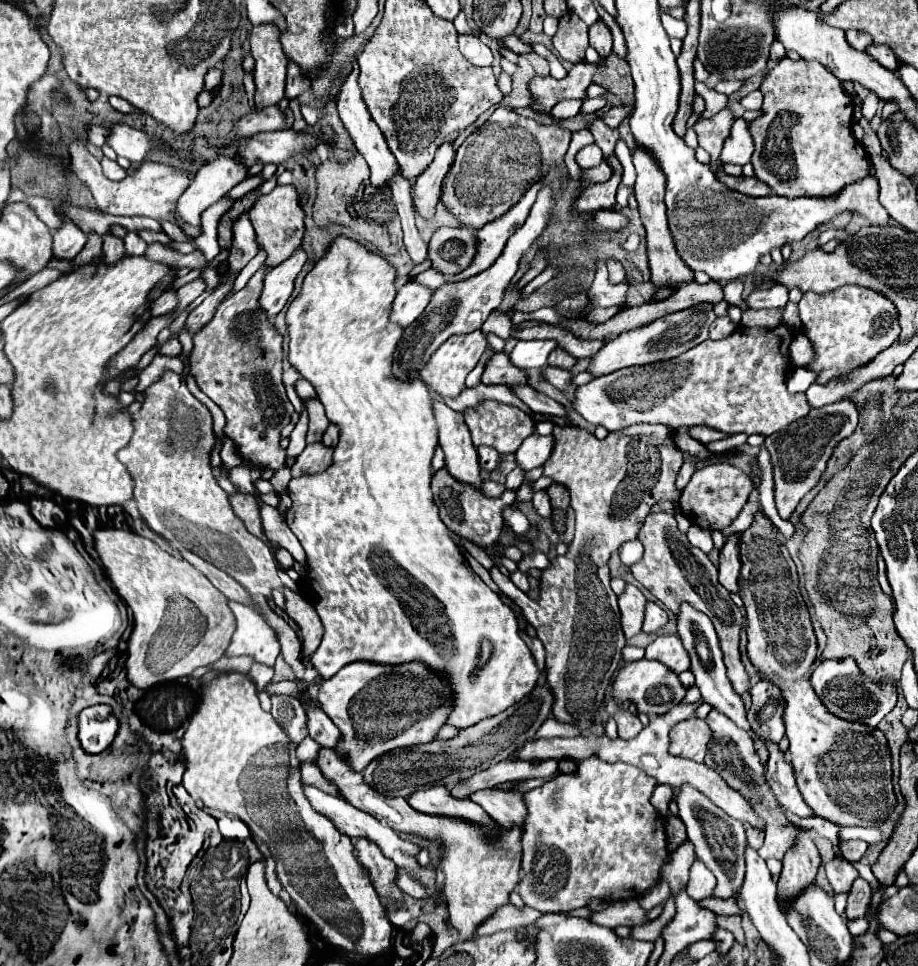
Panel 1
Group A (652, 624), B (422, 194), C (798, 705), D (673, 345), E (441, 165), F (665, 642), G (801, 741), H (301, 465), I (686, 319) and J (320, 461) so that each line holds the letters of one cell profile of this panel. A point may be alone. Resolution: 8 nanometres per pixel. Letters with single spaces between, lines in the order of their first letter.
A
B E
C G
D I
F
H J

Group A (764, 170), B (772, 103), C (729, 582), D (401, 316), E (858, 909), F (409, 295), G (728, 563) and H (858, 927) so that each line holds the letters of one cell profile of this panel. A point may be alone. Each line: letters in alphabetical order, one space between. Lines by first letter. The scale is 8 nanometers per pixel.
A B
C G
D F
E
H

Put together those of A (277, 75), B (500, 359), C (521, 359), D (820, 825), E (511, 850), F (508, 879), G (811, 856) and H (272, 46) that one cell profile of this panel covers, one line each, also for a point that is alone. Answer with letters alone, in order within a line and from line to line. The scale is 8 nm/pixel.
A H
B
C
D
E F
G

